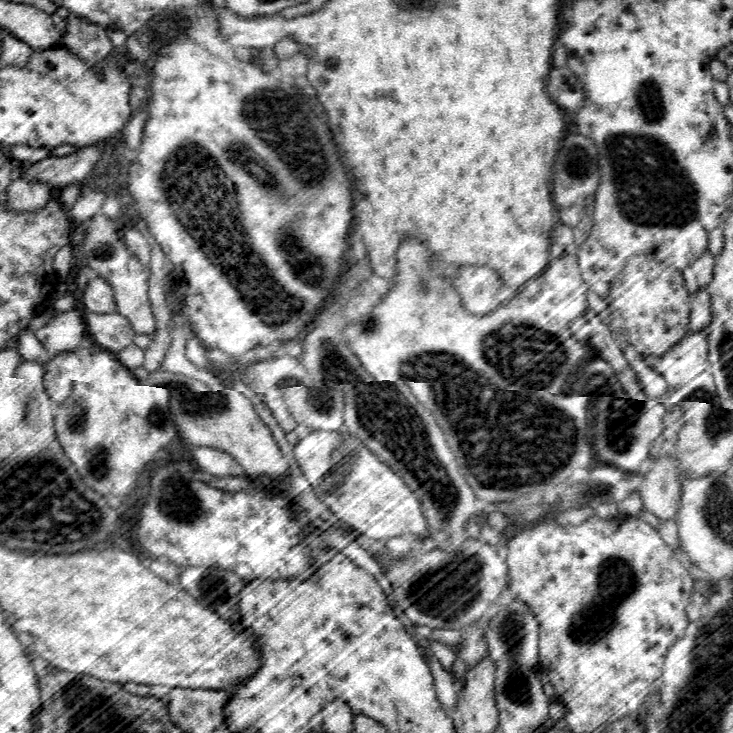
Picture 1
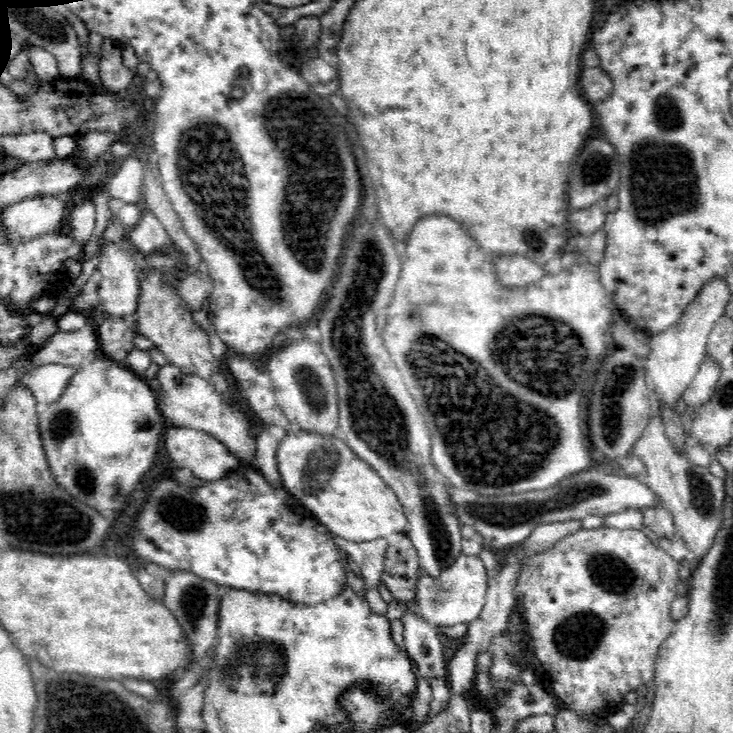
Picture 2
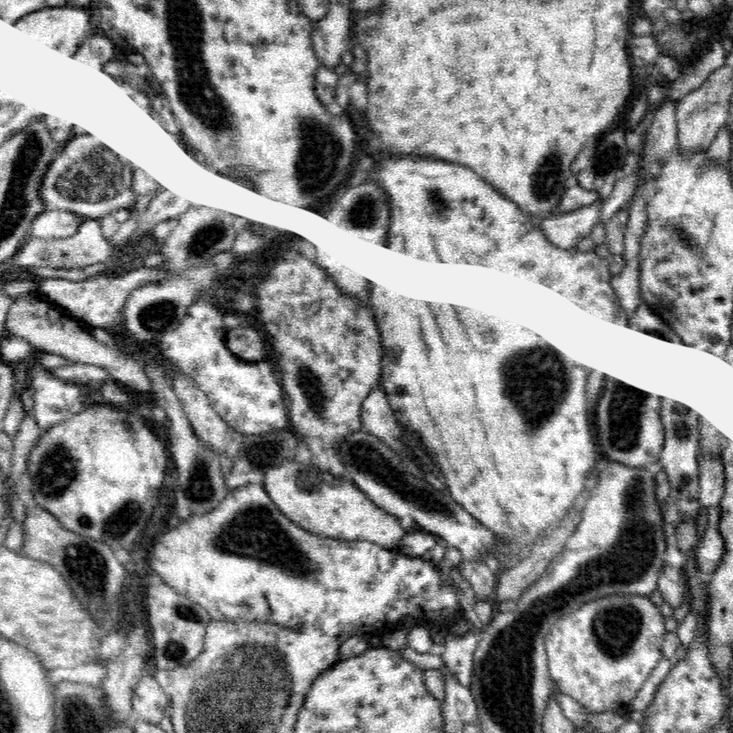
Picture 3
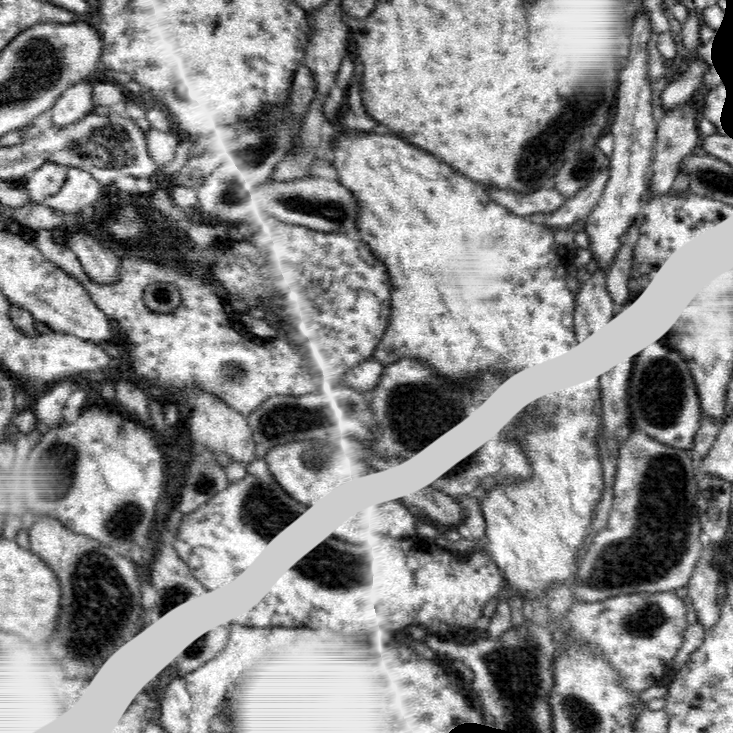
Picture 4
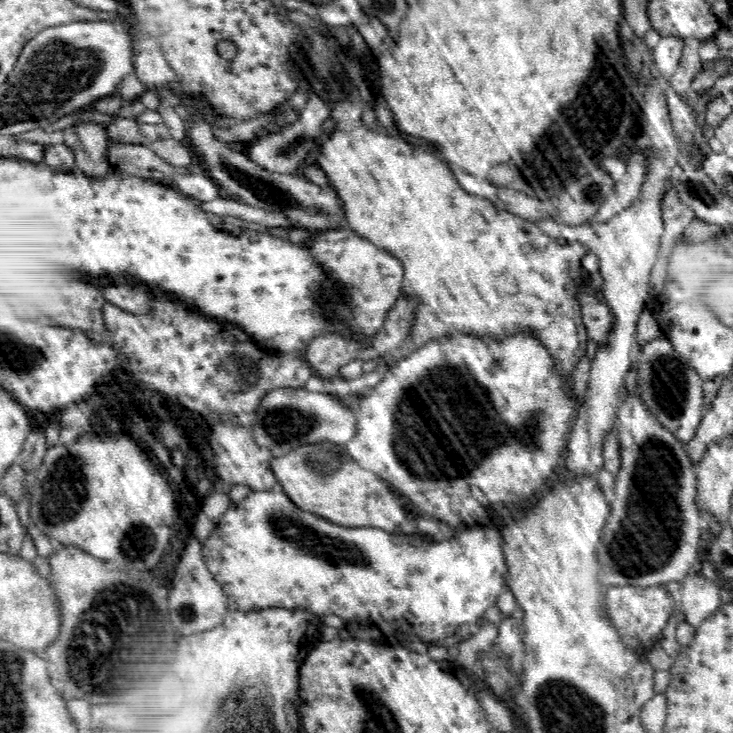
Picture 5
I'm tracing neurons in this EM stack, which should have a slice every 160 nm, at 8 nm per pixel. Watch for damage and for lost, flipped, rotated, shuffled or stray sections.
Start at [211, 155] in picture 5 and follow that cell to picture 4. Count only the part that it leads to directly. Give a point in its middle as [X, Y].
[320, 204]

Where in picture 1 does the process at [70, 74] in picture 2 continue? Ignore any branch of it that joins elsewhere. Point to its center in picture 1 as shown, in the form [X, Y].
[26, 23]

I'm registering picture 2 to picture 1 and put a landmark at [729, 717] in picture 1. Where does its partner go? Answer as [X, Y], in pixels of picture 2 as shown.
[714, 716]

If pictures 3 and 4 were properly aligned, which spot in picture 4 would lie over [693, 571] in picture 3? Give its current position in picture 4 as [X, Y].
[717, 552]

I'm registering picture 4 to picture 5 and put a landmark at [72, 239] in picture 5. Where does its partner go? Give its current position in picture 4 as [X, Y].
[64, 232]

